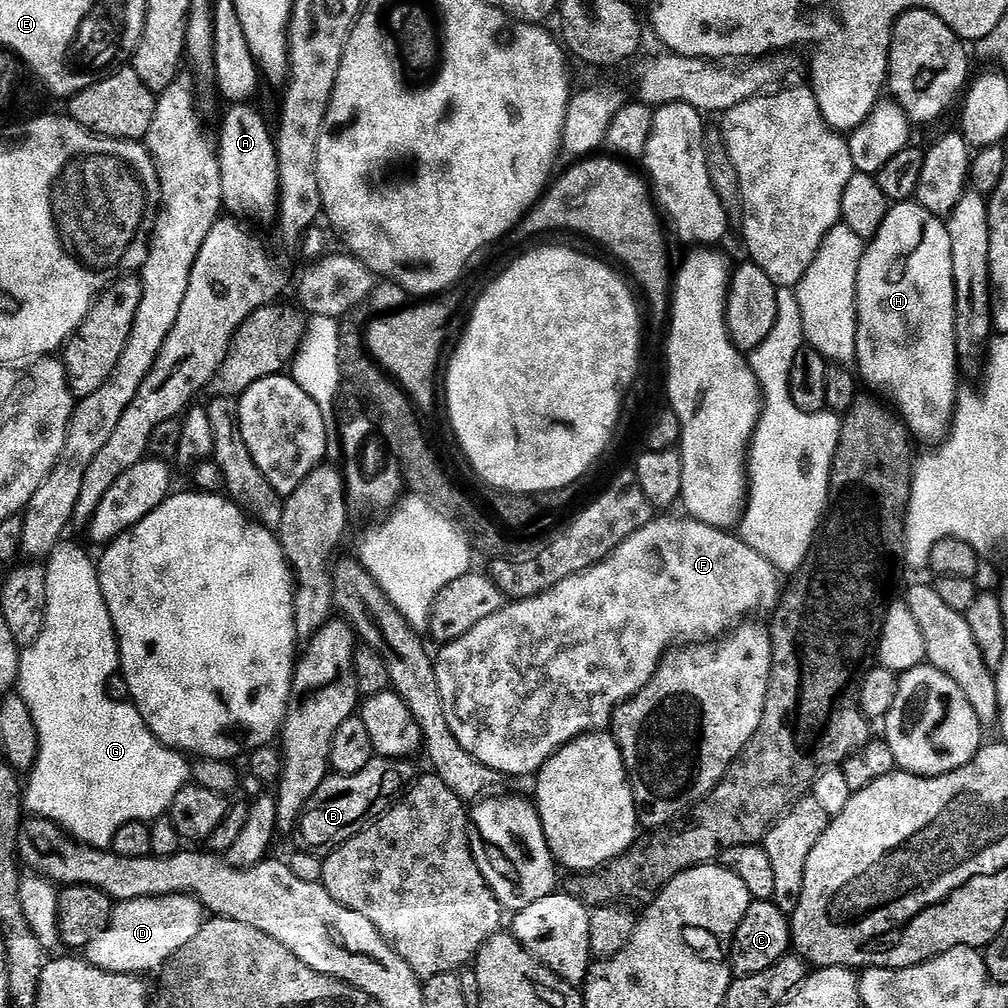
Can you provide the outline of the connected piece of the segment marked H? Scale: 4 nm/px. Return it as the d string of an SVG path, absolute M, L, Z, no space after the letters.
M915 202L893 203L891 207L889 207L888 213L886 214L886 222L882 222L882 230L878 230L876 237L867 241L864 250L864 257L860 263L860 269L858 270L858 290L856 291L856 321L858 322L858 342L856 343L855 367L858 369L859 379L863 381L865 385L868 383L870 387L877 388L877 390L872 390L879 393L881 397L889 396L889 398L884 398L887 398L894 405L895 411L898 413L900 419L908 425L908 431L912 433L913 437L920 439L921 436L924 440L937 439L936 441L939 441L952 427L952 417L956 415L956 393L958 391L958 383L956 384L956 360L958 361L958 353L956 351L956 291L954 290L954 258L952 257L952 247L950 246L948 226L941 217L930 214L930 210L926 210L922 205Z

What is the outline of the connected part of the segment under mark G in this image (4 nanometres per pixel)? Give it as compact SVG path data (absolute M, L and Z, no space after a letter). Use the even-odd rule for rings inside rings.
M61 542L57 544L56 549L49 552L46 557L46 567L48 569L46 576L46 598L48 599L46 622L38 642L34 642L29 648L23 649L20 653L18 695L24 699L26 706L30 706L30 714L34 714L34 726L38 726L38 734L40 735L40 753L26 780L26 808L27 811L28 808L32 811L31 815L33 817L51 820L57 827L64 829L73 840L78 840L81 844L88 845L89 848L108 850L111 849L112 839L118 834L118 830L122 830L122 826L126 826L126 822L131 820L153 822L171 809L174 794L178 794L178 790L182 790L184 785L189 783L190 764L177 749L167 748L156 735L148 731L142 714L135 706L125 706L109 698L106 685L110 677L117 675L120 667L120 643L116 641L116 631L112 625L110 610L104 601L97 565L94 560L88 557L86 549L68 543Z

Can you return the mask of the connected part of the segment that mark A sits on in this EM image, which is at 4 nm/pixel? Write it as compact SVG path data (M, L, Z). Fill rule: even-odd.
M251 103L233 104L227 110L220 136L218 132L223 211L237 218L275 217L280 202L280 163L273 129L268 128L259 109Z

